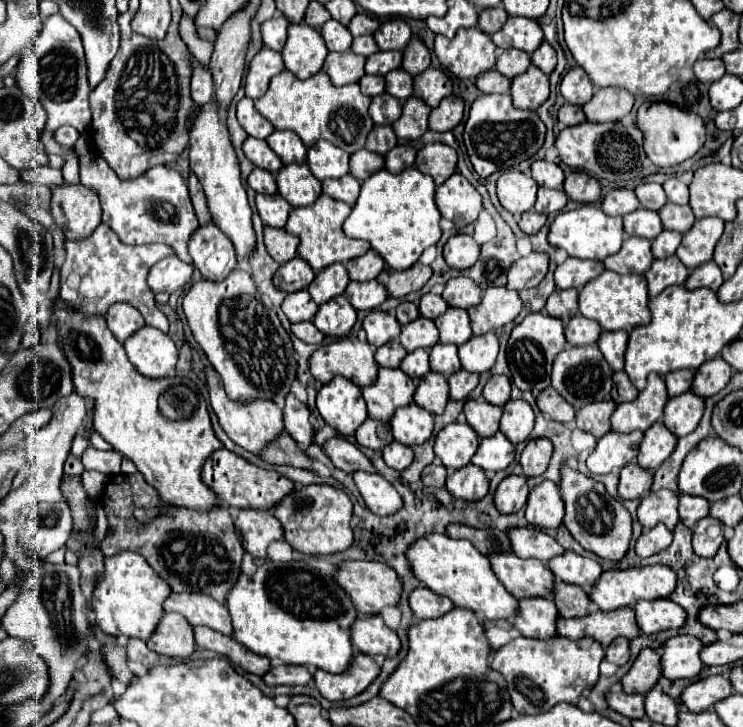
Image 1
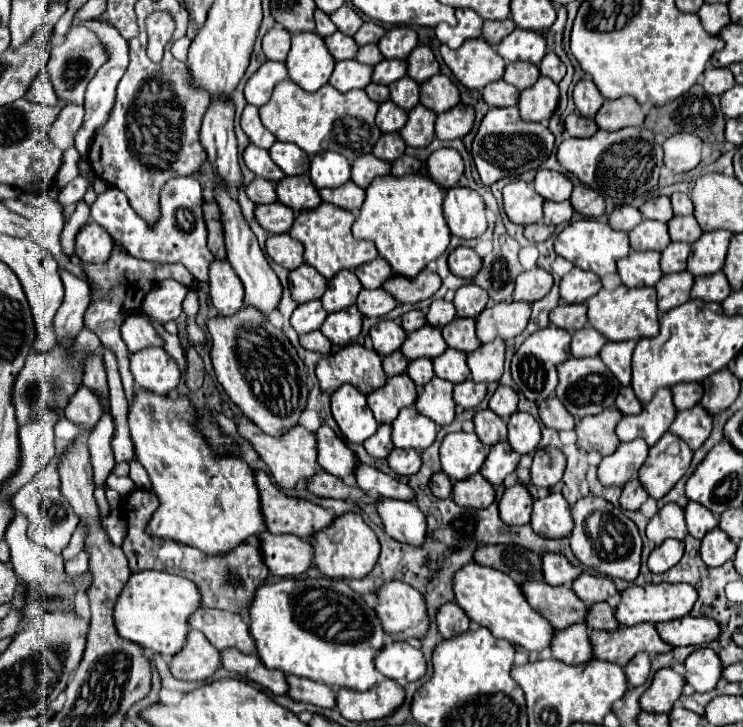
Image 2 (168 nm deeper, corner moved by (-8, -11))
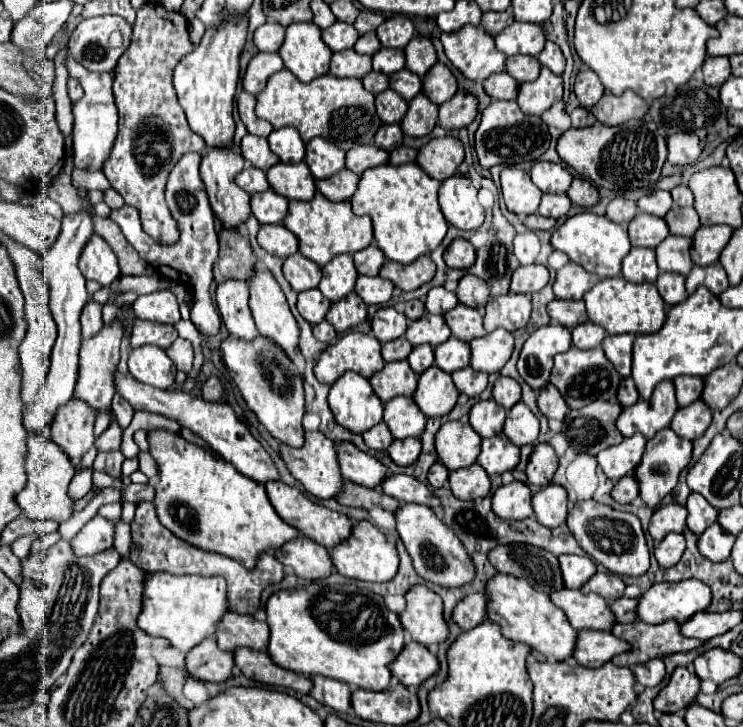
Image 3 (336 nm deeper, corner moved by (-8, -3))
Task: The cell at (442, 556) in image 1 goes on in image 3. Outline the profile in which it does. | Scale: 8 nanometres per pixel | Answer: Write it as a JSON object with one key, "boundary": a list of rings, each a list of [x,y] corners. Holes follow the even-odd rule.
{"boundary":[[[502,572],[488,580],[484,592],[488,596],[488,620],[496,622],[506,638],[528,644],[548,660],[568,660],[572,656],[578,632],[568,624],[566,614],[552,604],[548,594],[536,592],[526,580],[516,580],[516,576],[504,576]]]}

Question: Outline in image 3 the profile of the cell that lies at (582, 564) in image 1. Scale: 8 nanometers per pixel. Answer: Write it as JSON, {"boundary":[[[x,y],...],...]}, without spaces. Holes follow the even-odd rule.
{"boundary":[[[596,572],[580,590],[582,592],[596,592],[602,598],[608,598],[608,602],[616,600],[622,596],[626,584],[616,576],[616,574],[604,574],[604,572]]]}

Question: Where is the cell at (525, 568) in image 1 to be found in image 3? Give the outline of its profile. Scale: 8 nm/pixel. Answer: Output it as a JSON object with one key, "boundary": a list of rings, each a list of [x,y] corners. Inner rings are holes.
{"boundary":[[[562,588],[560,592],[550,594],[552,602],[564,610],[572,628],[592,628],[592,630],[608,630],[614,624],[614,616],[602,596],[584,594],[580,590]]]}

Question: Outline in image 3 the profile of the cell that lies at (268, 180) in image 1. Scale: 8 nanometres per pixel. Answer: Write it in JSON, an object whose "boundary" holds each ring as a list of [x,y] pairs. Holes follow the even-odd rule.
{"boundary":[[[254,166],[244,168],[238,176],[236,176],[236,184],[246,190],[248,194],[256,194],[256,192],[264,192],[270,190],[270,184],[266,180],[266,174]]]}

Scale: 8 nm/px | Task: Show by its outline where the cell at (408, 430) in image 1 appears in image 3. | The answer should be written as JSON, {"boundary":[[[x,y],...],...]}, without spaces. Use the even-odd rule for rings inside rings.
{"boundary":[[[406,396],[392,398],[384,408],[384,422],[394,438],[420,438],[426,430],[426,416],[420,412],[416,402]]]}

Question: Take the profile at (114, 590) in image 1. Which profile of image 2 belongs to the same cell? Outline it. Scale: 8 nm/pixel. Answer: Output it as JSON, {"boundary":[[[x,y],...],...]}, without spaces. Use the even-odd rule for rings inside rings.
{"boundary":[[[158,570],[138,572],[130,576],[128,588],[120,594],[120,600],[116,602],[116,630],[122,638],[132,640],[148,650],[154,650],[164,658],[172,658],[184,648],[188,636],[188,618],[200,606],[202,596],[192,580]]]}

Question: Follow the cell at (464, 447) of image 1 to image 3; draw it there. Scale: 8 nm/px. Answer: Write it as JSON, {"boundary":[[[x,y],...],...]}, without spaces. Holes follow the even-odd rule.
{"boundary":[[[446,422],[436,434],[436,452],[448,470],[472,466],[480,454],[480,436],[470,424]]]}

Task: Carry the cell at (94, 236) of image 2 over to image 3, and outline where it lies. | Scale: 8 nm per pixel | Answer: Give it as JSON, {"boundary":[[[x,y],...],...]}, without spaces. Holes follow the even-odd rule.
{"boundary":[[[94,234],[92,240],[88,240],[88,246],[84,246],[78,266],[84,278],[96,280],[102,286],[112,284],[120,276],[116,254],[112,252],[110,244],[98,234]]]}

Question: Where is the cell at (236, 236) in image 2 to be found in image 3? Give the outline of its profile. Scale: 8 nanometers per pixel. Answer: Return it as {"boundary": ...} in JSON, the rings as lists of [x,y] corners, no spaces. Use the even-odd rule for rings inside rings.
{"boundary":[[[256,266],[256,276],[248,280],[250,308],[260,334],[274,340],[292,356],[298,344],[298,324],[288,308],[284,292],[268,268]]]}

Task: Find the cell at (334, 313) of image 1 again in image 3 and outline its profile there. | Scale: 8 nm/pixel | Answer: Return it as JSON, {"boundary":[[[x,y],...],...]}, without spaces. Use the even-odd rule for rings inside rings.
{"boundary":[[[350,292],[340,302],[334,302],[326,314],[326,320],[336,328],[338,334],[348,332],[350,328],[362,324],[366,318],[366,304],[356,296],[356,292]]]}

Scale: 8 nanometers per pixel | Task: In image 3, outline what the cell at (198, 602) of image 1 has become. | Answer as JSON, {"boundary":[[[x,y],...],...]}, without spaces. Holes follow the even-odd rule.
{"boundary":[[[228,610],[216,624],[216,642],[222,650],[232,652],[238,646],[252,650],[264,650],[268,644],[268,626],[258,622],[254,616],[244,616]]]}

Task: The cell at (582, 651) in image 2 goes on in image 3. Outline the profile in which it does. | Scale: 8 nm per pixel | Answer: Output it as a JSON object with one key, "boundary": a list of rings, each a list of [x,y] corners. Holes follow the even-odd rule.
{"boundary":[[[588,628],[578,632],[576,638],[576,652],[572,654],[580,666],[586,668],[598,668],[612,660],[612,656],[626,652],[630,646],[612,636],[610,632],[592,632]]]}

